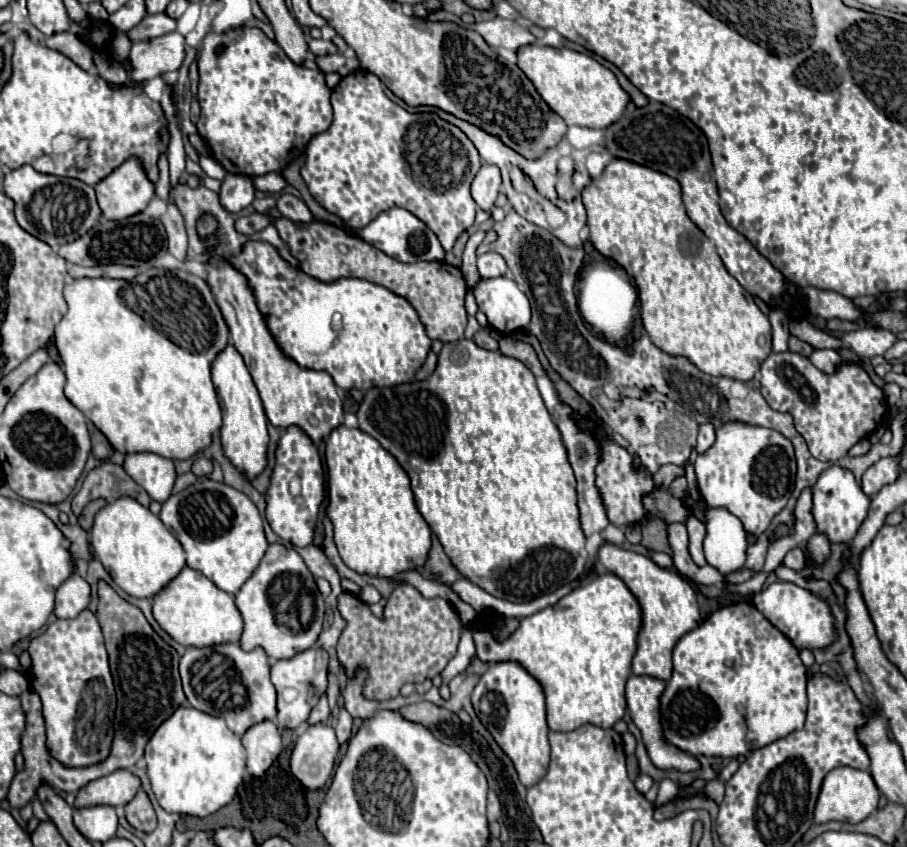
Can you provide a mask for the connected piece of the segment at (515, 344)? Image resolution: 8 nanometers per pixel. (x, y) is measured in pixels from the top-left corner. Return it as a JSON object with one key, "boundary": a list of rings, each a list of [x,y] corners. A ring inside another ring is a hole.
{"boundary":[[[503,336],[503,338],[499,340],[499,352],[505,354],[505,356],[511,356],[511,358],[521,360],[535,376],[543,376],[543,374],[545,374],[545,370],[541,368],[539,360],[537,360],[535,350],[533,350],[531,344],[527,344],[527,342],[521,342],[521,340]]]}

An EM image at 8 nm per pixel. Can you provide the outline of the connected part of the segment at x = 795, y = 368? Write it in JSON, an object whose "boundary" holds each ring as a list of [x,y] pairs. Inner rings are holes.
{"boundary":[[[797,352],[769,354],[761,364],[761,394],[777,412],[793,416],[797,432],[805,438],[813,458],[837,462],[859,440],[873,434],[887,412],[883,390],[869,378],[857,362],[843,362],[833,374],[815,368],[807,356]]]}

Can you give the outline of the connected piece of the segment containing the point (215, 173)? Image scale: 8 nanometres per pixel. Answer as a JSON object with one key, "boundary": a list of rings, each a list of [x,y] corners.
{"boundary":[[[199,154],[199,164],[206,175],[222,181],[226,175],[226,170],[211,156],[201,156]]]}

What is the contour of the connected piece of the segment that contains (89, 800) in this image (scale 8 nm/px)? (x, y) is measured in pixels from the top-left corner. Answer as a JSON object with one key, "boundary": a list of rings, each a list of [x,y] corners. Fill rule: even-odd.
{"boundary":[[[117,770],[81,788],[75,798],[75,808],[89,808],[99,804],[125,806],[139,788],[141,788],[141,780],[133,772]]]}

